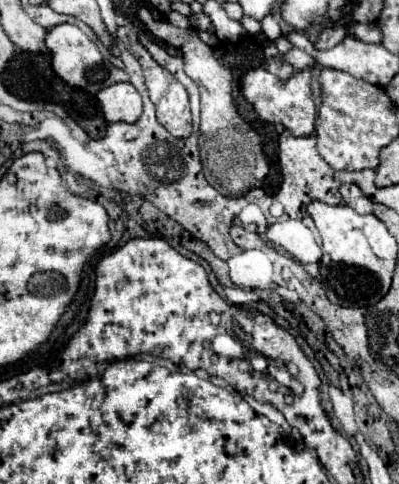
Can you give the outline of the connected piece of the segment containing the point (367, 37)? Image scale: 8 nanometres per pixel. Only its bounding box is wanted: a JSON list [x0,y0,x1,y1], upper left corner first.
[353,23,381,43]

